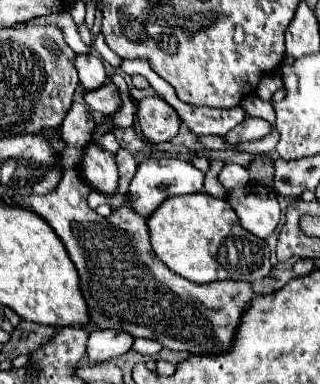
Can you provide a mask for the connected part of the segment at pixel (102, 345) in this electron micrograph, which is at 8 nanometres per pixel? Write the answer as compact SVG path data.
M93 329L87 341L87 359L93 363L101 363L101 361L119 357L131 349L131 343L133 343L133 337L123 331Z

